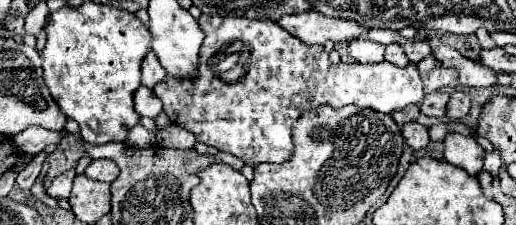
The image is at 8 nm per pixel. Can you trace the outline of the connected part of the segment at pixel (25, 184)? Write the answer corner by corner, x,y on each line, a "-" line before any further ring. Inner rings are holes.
42,151
38,153
38,155
34,155
32,157
32,161
18,173
18,179
16,179
16,183
24,189
24,191
30,191
30,187
34,185
34,181
36,181
36,177
40,175
40,161
44,161
46,159
46,151

